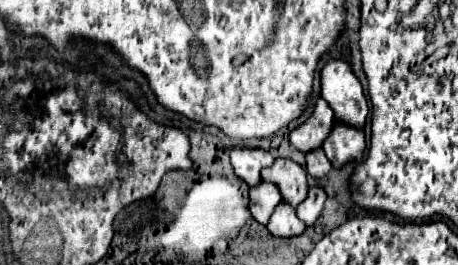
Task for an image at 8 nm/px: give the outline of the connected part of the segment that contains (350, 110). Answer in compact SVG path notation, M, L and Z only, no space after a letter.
M330 58L320 70L320 82L322 98L334 110L336 120L362 128L368 116L368 102L364 100L360 80L354 76L350 64L346 60Z

